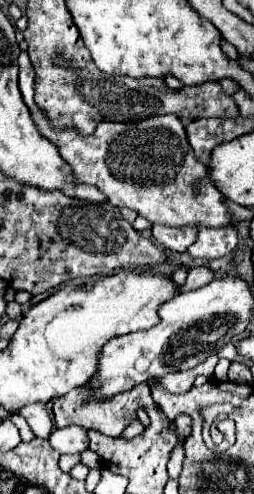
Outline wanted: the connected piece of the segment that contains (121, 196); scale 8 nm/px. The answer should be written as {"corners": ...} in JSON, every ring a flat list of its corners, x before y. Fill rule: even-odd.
{"corners":[[22,52,18,60,24,104,28,106,38,132,58,148,64,162,72,168,76,182,96,186,112,206,128,206,152,224,174,228,224,228,232,224,232,212,226,208,224,196,204,180,206,168,194,156,184,124,178,116,154,116,134,124,100,122,96,132,86,138,78,136,74,130,56,132,34,102,34,68,30,66,28,54],[194,182,200,182,198,196,192,192]]}

